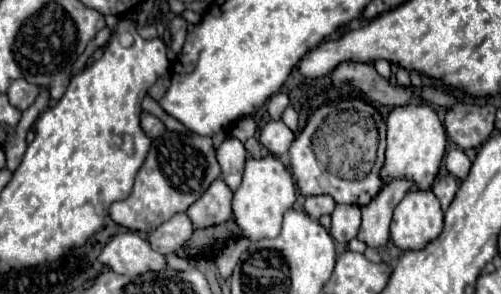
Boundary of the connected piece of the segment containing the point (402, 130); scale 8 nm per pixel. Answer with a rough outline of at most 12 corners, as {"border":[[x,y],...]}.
{"border":[[429,104],[387,116],[383,180],[431,188],[445,128]]}

